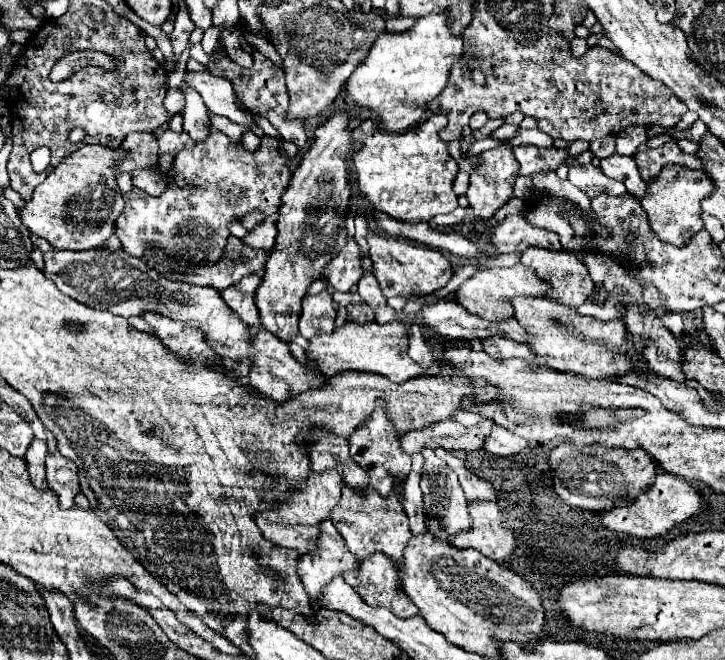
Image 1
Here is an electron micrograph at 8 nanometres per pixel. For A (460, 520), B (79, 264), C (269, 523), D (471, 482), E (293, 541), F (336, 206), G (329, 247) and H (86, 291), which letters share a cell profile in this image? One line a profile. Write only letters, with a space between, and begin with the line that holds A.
A
B H
C E
D
F G

